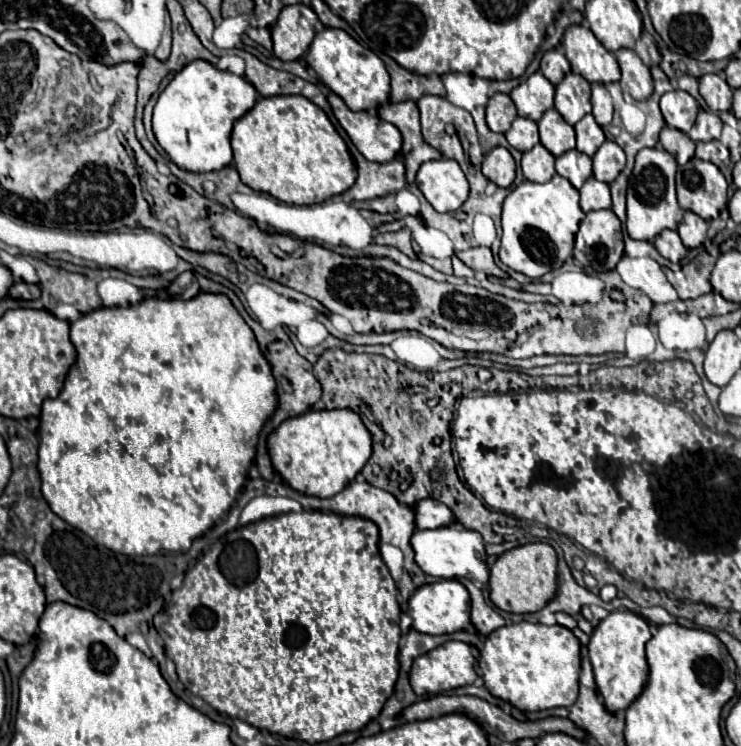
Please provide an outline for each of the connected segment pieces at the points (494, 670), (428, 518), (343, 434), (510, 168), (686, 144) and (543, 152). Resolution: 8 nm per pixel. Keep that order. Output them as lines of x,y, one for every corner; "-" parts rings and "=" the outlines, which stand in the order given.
519,622
503,626
487,636
479,664
485,688
523,712
571,706
579,692
579,640
571,630
559,624
543,626
=
421,500
415,506
415,524
421,530
435,530
439,526
455,524
455,514
439,500
=
309,410
289,418
269,436
275,470
301,494
331,498
351,482
373,454
373,436
353,410
=
493,148
483,160
483,174
501,188
507,188
515,180
515,160
507,148
=
665,126
659,134
659,142
661,146
677,160
677,164
687,164
693,158
695,152
695,142
683,134
681,130
675,130
671,126
=
535,144
531,150
523,152
521,168
527,180
547,182
555,174
555,156
543,144

